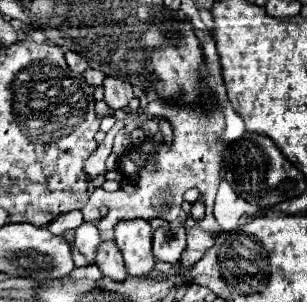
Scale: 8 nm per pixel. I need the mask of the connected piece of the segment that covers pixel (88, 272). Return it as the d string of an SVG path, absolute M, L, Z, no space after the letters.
M90 264L90 266L84 266L84 268L76 268L70 276L72 276L74 280L80 280L80 278L100 280L100 278L102 278L102 272L100 272L100 268L96 268L96 264Z

